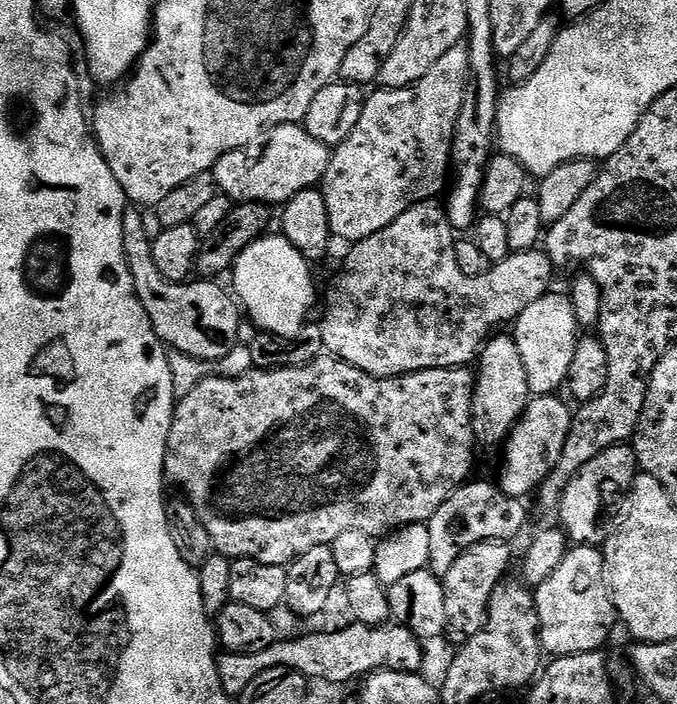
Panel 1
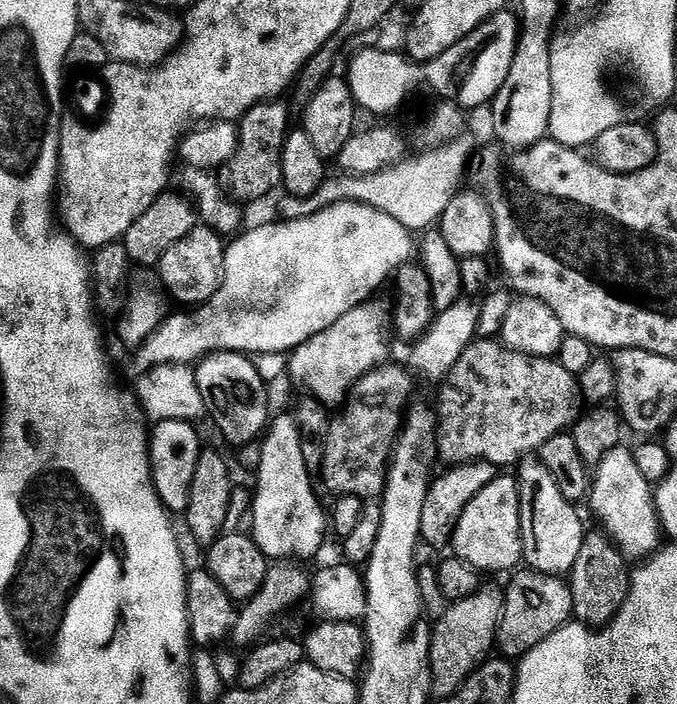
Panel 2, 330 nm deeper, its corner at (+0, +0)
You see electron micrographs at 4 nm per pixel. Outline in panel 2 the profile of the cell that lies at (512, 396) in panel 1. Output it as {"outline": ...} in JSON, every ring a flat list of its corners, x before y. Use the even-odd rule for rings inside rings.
{"outline":[[525,458,518,465,520,490,520,536,524,547,523,563,531,571,547,576,563,577,571,573,578,550,586,535,586,527,576,513,577,505,558,490,554,474,538,458]]}

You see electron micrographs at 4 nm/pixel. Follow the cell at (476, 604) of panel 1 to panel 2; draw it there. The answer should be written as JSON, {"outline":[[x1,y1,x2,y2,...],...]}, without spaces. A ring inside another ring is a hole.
{"outline":[[497,475,486,490,482,490,462,510,458,526,452,535,450,545,455,559,466,562,481,574,487,572,508,572,521,567,524,559,524,547,520,536,520,490,515,475]]}

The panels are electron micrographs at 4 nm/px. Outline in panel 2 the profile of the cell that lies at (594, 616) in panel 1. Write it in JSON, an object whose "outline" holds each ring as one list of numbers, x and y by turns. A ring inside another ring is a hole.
{"outline":[[531,570,517,571,512,578,504,592,504,616,500,619,496,643,505,657,519,658,534,650,534,646,546,642,550,634,573,619,572,589,559,576,547,576]]}

